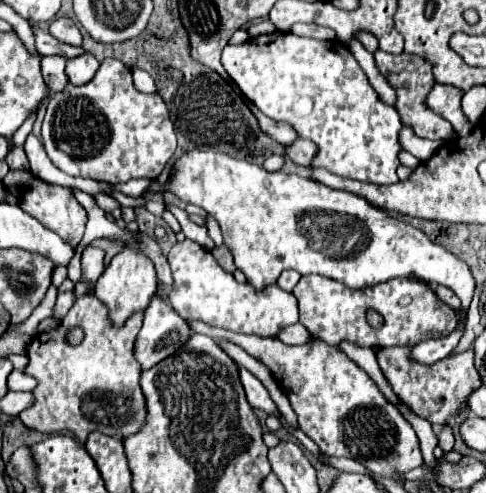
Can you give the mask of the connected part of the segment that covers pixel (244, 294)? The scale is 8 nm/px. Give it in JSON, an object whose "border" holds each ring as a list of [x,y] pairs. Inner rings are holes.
{"border":[[[187,238],[171,248],[167,260],[177,286],[175,296],[169,296],[169,302],[185,320],[201,320],[231,332],[261,337],[273,337],[281,328],[299,321],[298,301],[291,292],[281,290],[277,284],[271,284],[261,292],[257,292],[251,284],[239,284],[233,274],[227,274],[217,264],[211,252]]]}

